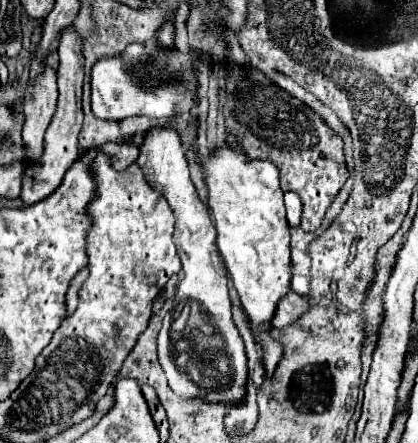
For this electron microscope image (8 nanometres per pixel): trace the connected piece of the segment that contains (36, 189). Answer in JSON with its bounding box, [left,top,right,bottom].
[20,27,84,205]

